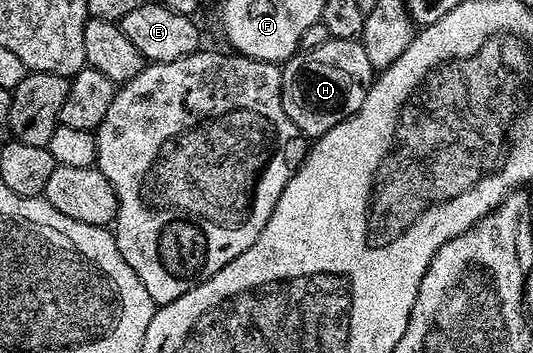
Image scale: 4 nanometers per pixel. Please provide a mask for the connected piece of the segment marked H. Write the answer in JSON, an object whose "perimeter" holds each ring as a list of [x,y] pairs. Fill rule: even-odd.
{"perimeter":[[[329,38],[325,44],[317,48],[301,50],[295,56],[285,60],[281,70],[282,78],[282,110],[298,126],[305,137],[315,138],[326,134],[326,130],[334,130],[338,122],[350,118],[366,102],[366,94],[374,79],[374,69],[370,58],[366,58],[366,50],[360,40],[338,40]]]}

